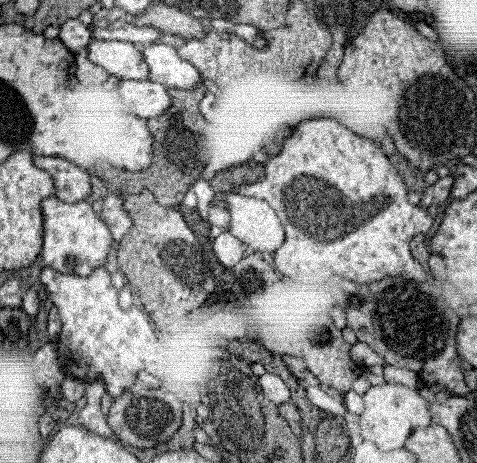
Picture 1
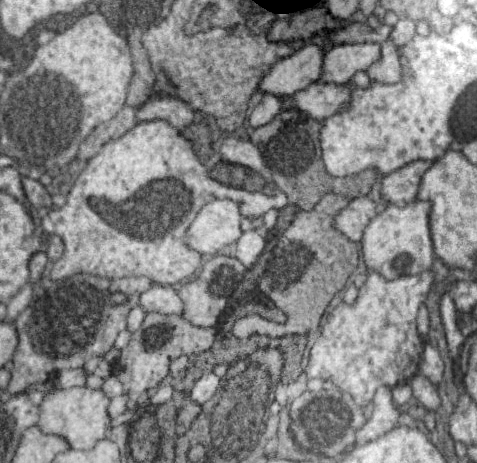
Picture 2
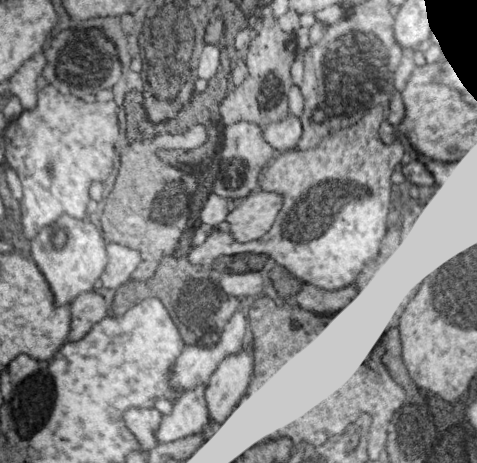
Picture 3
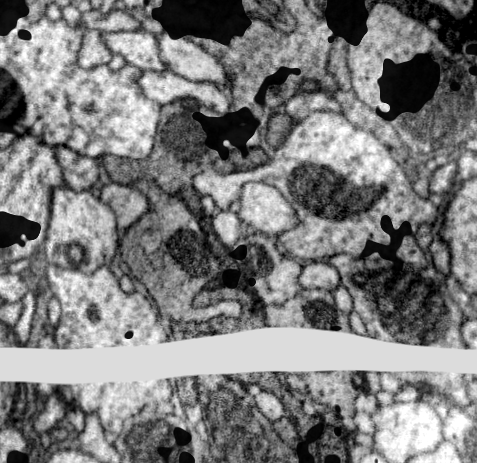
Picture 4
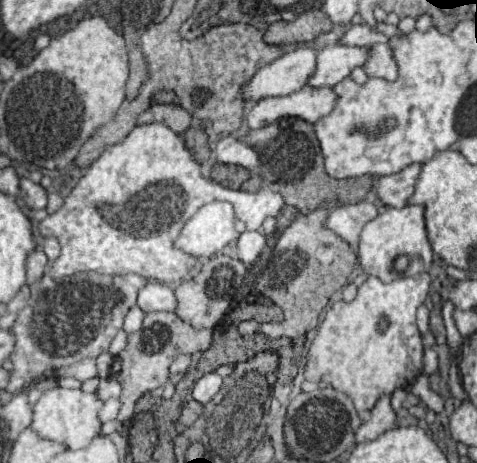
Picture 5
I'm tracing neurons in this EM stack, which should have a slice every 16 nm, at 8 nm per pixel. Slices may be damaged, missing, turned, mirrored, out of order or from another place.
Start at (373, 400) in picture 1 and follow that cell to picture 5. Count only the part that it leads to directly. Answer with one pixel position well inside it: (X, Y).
(70, 417)

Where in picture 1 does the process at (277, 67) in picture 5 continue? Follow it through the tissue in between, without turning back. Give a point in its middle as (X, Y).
(164, 68)

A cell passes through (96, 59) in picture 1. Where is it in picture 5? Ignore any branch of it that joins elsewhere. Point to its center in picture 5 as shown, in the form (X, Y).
(336, 63)

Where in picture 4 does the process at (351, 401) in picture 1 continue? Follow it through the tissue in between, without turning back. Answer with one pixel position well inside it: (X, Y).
(362, 421)

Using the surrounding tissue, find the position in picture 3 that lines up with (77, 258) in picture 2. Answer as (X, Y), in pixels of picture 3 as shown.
(364, 134)

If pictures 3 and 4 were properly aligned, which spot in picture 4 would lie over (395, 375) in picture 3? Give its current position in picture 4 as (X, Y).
(332, 51)

